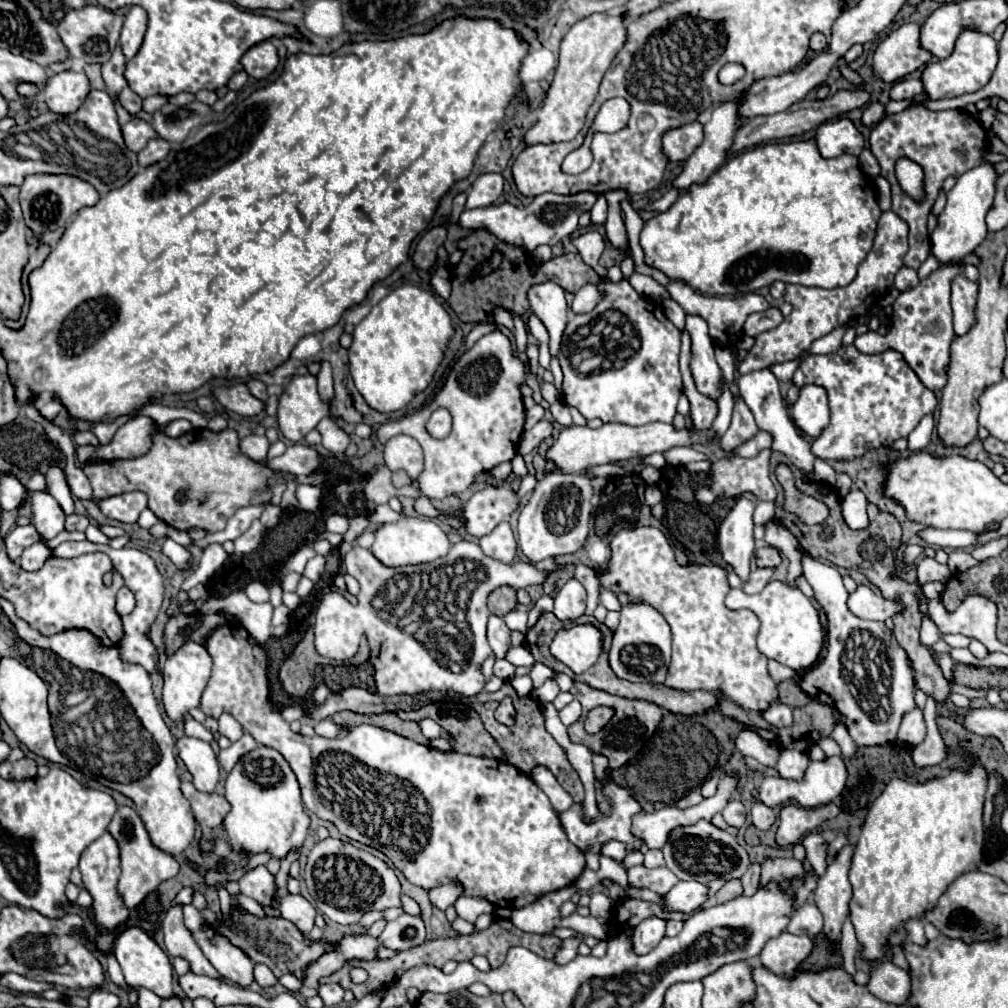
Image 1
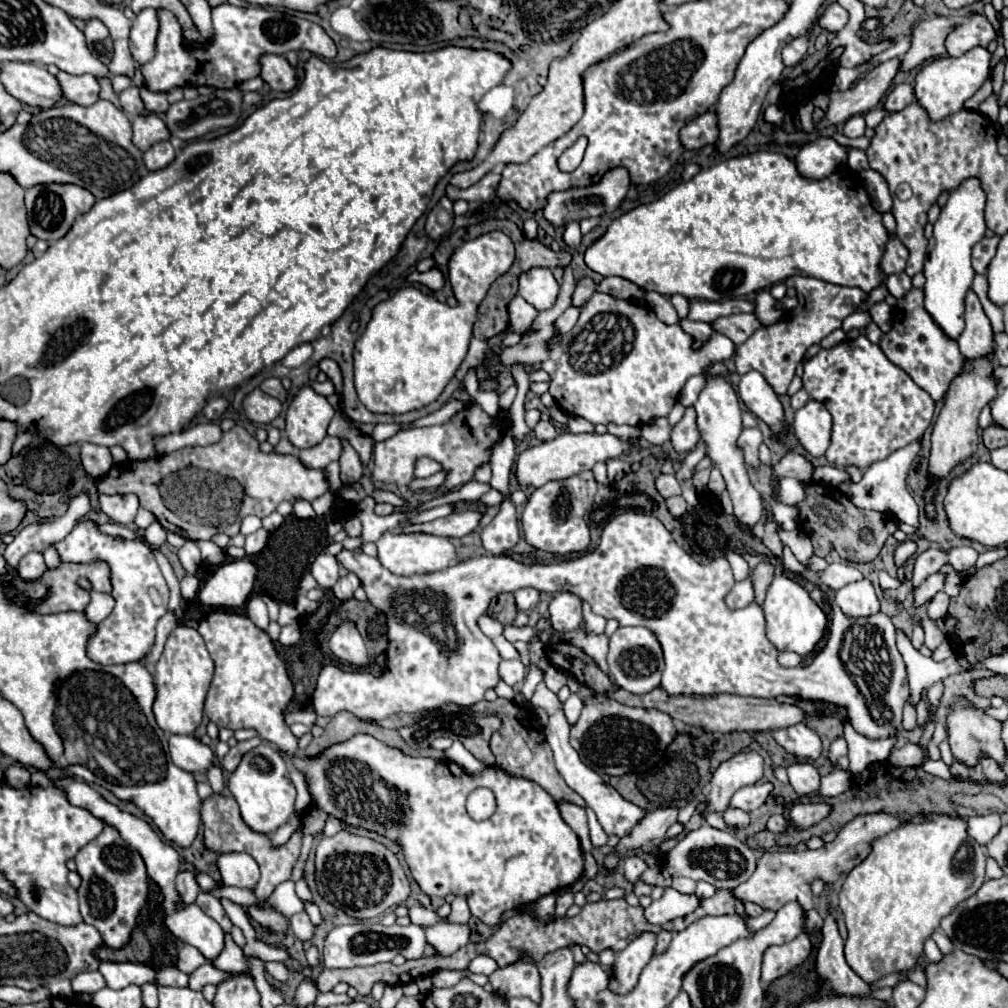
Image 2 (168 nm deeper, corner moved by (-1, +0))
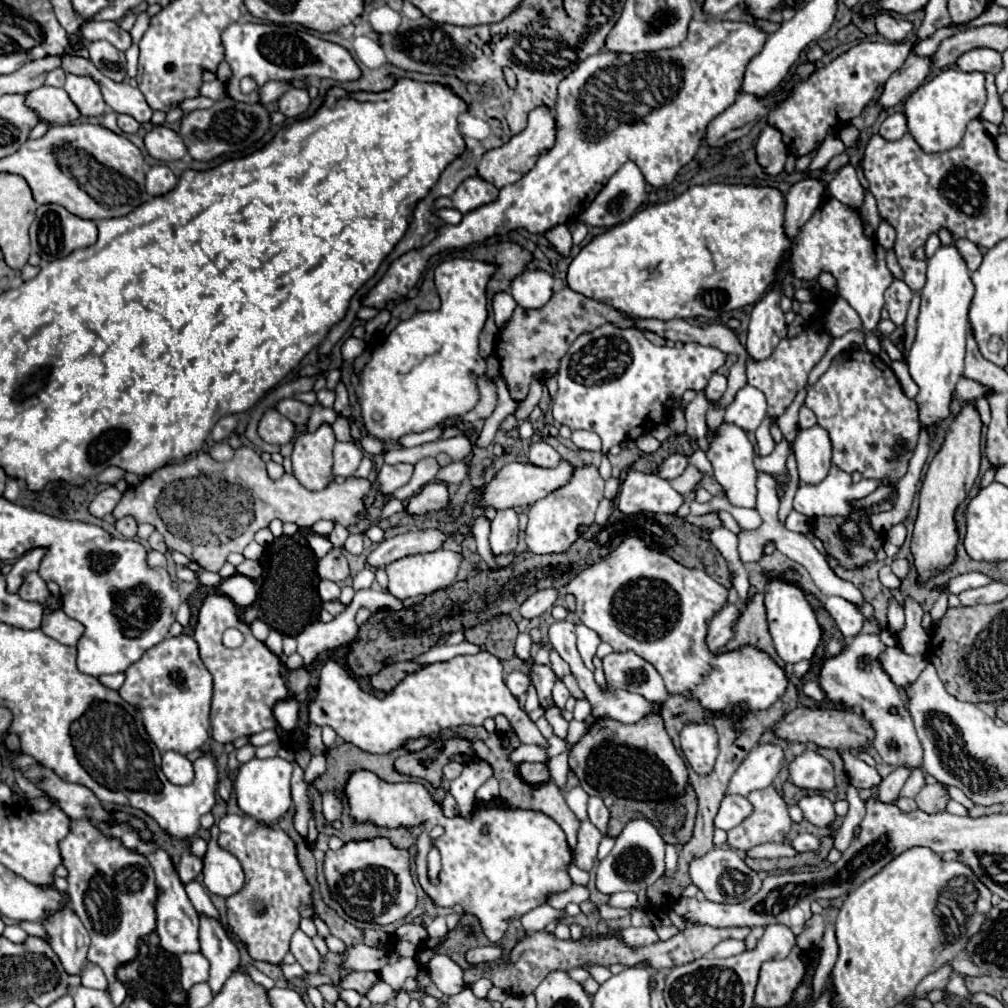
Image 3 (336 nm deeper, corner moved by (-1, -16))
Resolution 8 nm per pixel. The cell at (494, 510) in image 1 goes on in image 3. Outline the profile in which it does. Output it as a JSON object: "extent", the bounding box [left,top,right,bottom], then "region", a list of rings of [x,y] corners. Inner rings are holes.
{"extent":[367,530,445,568],"region":[[[415,530],[415,532],[405,532],[399,534],[395,538],[383,540],[381,544],[375,546],[375,550],[371,550],[367,554],[367,564],[371,568],[385,568],[387,564],[405,558],[405,556],[413,556],[413,554],[423,554],[423,552],[433,552],[439,550],[445,542],[445,534],[441,534],[439,530]]]}

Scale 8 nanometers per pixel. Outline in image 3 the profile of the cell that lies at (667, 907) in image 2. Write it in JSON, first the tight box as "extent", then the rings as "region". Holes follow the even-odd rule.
{"extent":[619,926,659,948],"region":[[[641,926],[641,928],[625,928],[619,932],[621,934],[621,940],[623,944],[629,944],[631,948],[643,948],[643,946],[651,946],[655,944],[659,938],[655,934],[653,928],[647,928],[647,926]]]}

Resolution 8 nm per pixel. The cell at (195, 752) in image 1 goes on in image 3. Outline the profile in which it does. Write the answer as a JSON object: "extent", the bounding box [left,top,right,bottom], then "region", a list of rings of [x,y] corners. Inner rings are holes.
{"extent":[161,752,193,784],"region":[[[165,752],[161,770],[171,784],[189,784],[193,780],[193,764],[179,752]]]}

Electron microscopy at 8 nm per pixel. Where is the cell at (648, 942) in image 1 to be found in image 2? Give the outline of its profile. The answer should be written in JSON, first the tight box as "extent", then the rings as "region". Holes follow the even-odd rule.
{"extent":[609,932,657,992],"region":[[[641,932],[627,944],[623,952],[617,954],[615,964],[611,966],[613,980],[609,982],[609,988],[613,988],[613,992],[629,992],[637,984],[641,970],[653,956],[655,944],[657,936],[653,932]]]}

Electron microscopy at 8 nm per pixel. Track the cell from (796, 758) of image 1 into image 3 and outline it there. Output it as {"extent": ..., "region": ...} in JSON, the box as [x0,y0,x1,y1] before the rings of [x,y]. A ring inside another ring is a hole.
{"extent":[799,794,837,828],"region":[[[821,794],[805,796],[799,802],[799,808],[803,810],[805,820],[809,820],[813,826],[819,826],[819,828],[831,826],[835,822],[835,816],[837,816],[835,810],[833,810],[833,804]]]}

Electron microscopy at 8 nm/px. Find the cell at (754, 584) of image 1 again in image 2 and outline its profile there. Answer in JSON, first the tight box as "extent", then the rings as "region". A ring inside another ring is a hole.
{"extent":[725,578,755,608],"region":[[[751,578],[735,582],[733,590],[725,598],[725,602],[729,604],[729,608],[745,608],[753,600],[755,600],[755,594],[753,594],[753,582],[751,582]]]}

